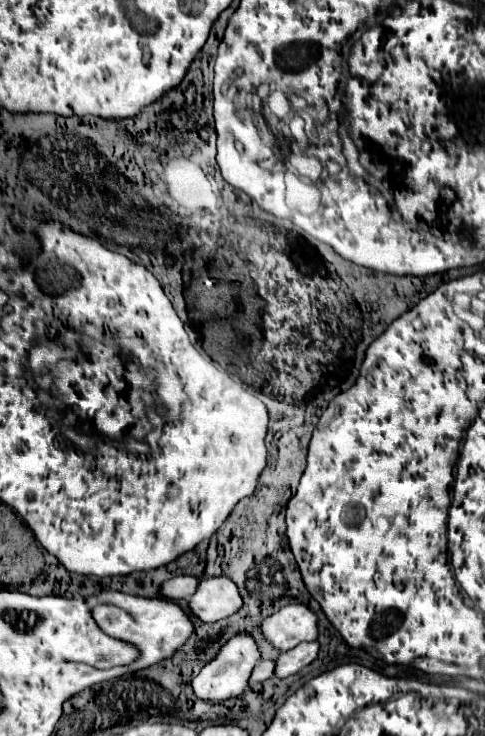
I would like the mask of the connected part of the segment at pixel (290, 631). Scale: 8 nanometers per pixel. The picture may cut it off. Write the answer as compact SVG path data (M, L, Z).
M289 604L261 618L259 630L273 648L287 652L301 642L317 640L317 616L303 604Z

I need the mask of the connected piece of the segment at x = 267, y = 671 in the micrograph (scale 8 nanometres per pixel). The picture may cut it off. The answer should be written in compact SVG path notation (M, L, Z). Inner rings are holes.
M263 660L259 662L259 666L251 672L251 684L253 682L263 682L267 678L273 676L273 660Z

